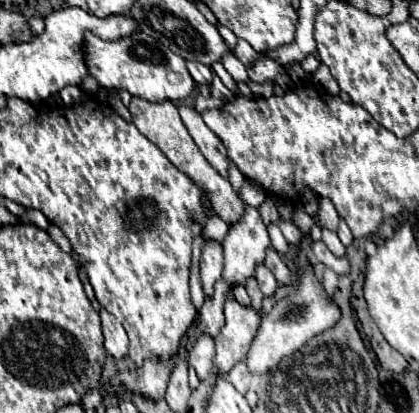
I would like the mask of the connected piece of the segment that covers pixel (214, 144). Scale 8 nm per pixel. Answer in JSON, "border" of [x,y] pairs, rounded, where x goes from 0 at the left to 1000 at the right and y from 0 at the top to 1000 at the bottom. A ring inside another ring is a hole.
{"border":[[[427,254],[427,278],[451,317],[451,327],[461,332],[461,341],[470,346],[475,366],[489,375],[489,385],[532,424],[542,429],[542,370],[532,346],[523,341],[523,332],[484,298],[480,278],[442,254]]]}

